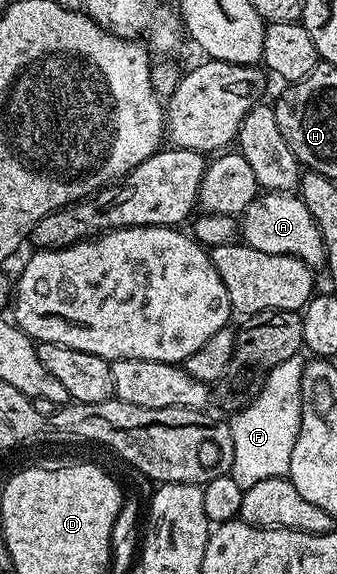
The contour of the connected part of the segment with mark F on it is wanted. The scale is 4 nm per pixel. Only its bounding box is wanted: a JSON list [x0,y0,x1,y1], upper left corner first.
[229,356,304,490]

